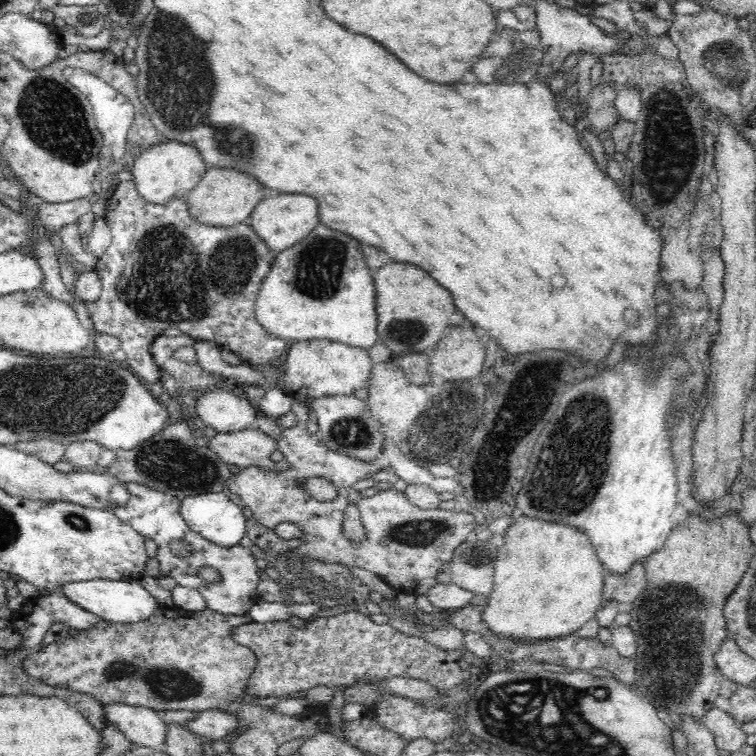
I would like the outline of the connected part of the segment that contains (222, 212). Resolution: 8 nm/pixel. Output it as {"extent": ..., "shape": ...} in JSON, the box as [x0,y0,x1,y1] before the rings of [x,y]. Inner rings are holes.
{"extent":[188,166,264,226],"shape":[[[213,166],[209,167],[198,186],[188,194],[188,203],[192,215],[200,221],[214,226],[232,226],[247,222],[262,198],[264,186],[254,174],[234,167]]]}

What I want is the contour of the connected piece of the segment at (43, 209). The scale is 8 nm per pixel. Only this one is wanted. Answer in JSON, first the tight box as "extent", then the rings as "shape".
{"extent":[34,197,92,236],"shape":[[[84,197],[81,199],[66,201],[59,203],[56,202],[48,202],[44,201],[43,204],[39,204],[37,206],[36,212],[34,213],[36,220],[41,220],[43,224],[45,225],[45,228],[47,228],[47,236],[49,236],[48,231],[55,228],[59,232],[59,228],[61,226],[64,226],[65,224],[70,224],[73,222],[78,221],[78,218],[80,216],[84,216],[84,214],[88,214],[88,212],[91,212],[91,202],[92,198],[90,197]]]}

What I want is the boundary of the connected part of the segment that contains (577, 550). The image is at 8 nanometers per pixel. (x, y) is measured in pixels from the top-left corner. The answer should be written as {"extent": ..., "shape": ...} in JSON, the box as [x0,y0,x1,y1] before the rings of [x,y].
{"extent":[484,513,605,639],"shape":[[[517,513],[513,523],[507,528],[506,533],[505,543],[499,548],[497,554],[493,572],[493,590],[489,595],[488,607],[484,612],[484,621],[486,621],[486,624],[488,624],[488,627],[490,627],[494,633],[514,639],[543,639],[574,633],[575,630],[578,630],[585,622],[596,617],[604,601],[605,568],[604,565],[602,565],[602,561],[600,561],[600,557],[596,555],[596,547],[592,545],[592,539],[590,539],[590,535],[588,535],[586,531],[576,528],[576,526],[572,526],[572,524],[566,524],[566,522],[562,522],[562,526],[550,526],[550,524],[544,524],[544,526],[542,526],[542,520]]]}

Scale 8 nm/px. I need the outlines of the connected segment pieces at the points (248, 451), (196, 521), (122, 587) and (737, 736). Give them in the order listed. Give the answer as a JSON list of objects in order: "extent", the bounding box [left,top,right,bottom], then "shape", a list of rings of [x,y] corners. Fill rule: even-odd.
[{"extent":[207,427,286,470],"shape":[[[253,427],[232,434],[216,433],[207,438],[207,446],[218,456],[240,468],[258,466],[266,470],[286,470],[286,462],[270,459],[277,449],[275,439],[260,429]]]},{"extent":[179,492,248,546],"shape":[[[221,492],[187,496],[181,500],[179,509],[183,519],[194,532],[200,533],[204,538],[220,546],[239,544],[240,539],[245,535],[248,513],[242,502],[233,496],[226,496]]]},{"extent":[62,580,160,624],"shape":[[[90,580],[86,582],[72,582],[62,586],[68,599],[74,601],[83,610],[98,616],[103,621],[118,622],[122,624],[144,622],[151,620],[160,610],[156,598],[138,581],[124,582],[120,580]]]},{"extent":[702,707,749,754],"shape":[[[712,707],[706,711],[702,719],[714,733],[716,745],[721,753],[728,754],[742,750],[749,734],[744,731],[742,724],[730,715],[729,711]]]}]

